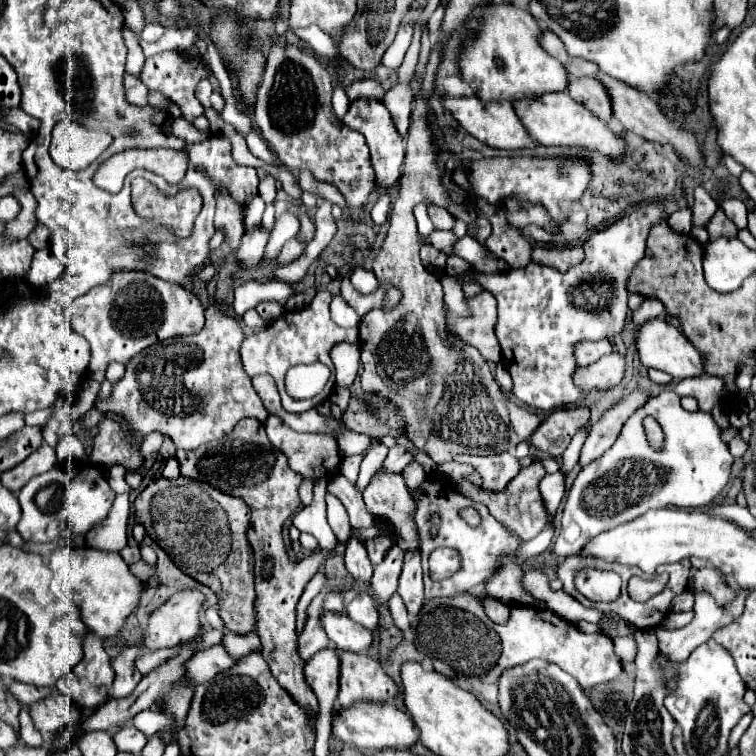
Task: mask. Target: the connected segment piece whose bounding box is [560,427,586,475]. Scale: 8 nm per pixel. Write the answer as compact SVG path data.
M582 427L582 429L574 435L572 443L570 443L568 449L562 453L562 465L560 465L560 473L562 473L562 475L566 475L568 471L572 471L572 467L578 463L578 459L580 459L580 449L582 449L584 441L586 441L586 427Z

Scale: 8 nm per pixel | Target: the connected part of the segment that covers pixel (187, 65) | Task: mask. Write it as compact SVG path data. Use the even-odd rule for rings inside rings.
M166 51L166 53L160 53L160 55L148 57L144 61L144 67L142 67L142 73L140 73L142 83L148 89L160 91L170 101L174 101L176 105L180 105L180 109L182 109L182 113L184 113L184 117L188 121L194 121L198 115L202 115L202 105L194 97L194 89L196 89L198 81L206 79L206 77L208 77L208 69L204 69L202 59L190 59L190 57L182 55L180 51Z

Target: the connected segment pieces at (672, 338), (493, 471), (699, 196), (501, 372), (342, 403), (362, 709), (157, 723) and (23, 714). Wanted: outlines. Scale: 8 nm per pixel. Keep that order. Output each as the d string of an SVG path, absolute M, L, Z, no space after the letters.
M650 319L636 331L636 347L640 355L640 363L644 367L654 367L660 371L670 373L674 379L688 379L688 377L700 377L704 375L704 355L678 331L674 325L670 325L664 319Z
M500 453L500 455L490 455L490 457L458 455L454 461L472 465L480 473L484 481L482 485L492 491L504 489L504 485L508 485L508 481L512 481L512 477L516 477L516 473L520 471L518 459L510 453Z
M704 187L694 189L694 205L692 205L692 225L694 227L706 227L706 223L716 213L718 205L710 197L710 193Z
M498 365L498 369L496 369L496 381L498 381L498 385L500 385L500 389L502 389L504 393L510 393L510 391L512 391L512 377L510 377L510 373L506 371L504 365Z
M336 387L336 391L334 391L334 395L330 397L330 401L334 401L336 405L338 405L343 412L346 411L349 405L350 399L350 390L349 388Z
M394 703L388 705L354 705L352 709L340 709L338 717L332 721L332 735L342 743L350 743L356 749L396 749L408 751L420 741L420 733L408 713L396 709Z
M142 711L140 715L136 715L132 719L132 723L140 729L140 731L146 731L146 733L156 733L156 731L162 731L166 729L170 723L172 723L172 717L168 715L162 715L162 717L156 717L154 711Z
M22 705L22 709L20 709L20 739L24 745L32 745L32 747L40 747L44 743L40 731L34 727L34 723L30 719L28 705Z

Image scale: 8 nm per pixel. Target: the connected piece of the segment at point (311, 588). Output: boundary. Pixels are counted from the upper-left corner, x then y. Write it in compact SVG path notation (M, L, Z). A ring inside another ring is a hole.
M318 572L306 585L302 596L297 604L297 620L298 631L304 627L307 618L307 608L312 599L326 588L327 579L322 572Z

